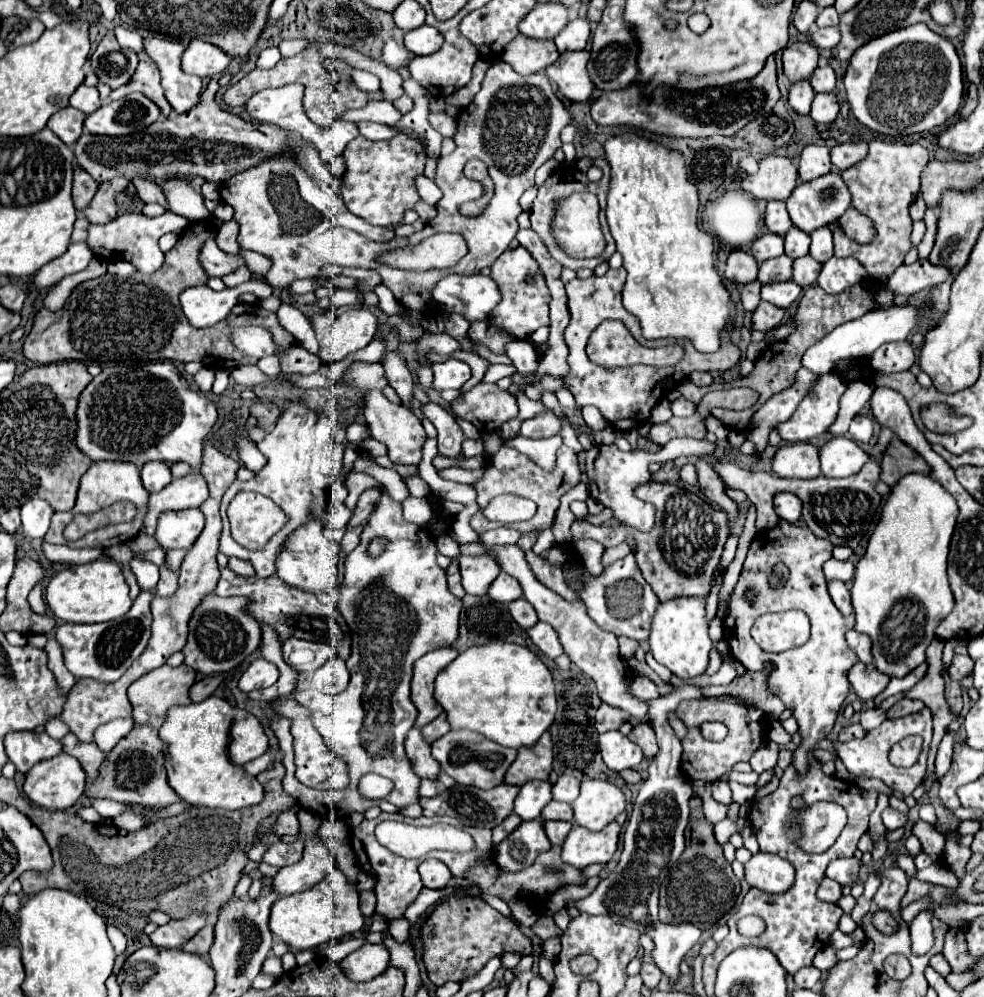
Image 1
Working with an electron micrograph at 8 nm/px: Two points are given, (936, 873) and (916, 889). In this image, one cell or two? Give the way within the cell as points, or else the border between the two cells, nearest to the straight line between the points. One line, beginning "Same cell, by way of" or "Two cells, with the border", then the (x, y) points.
Two cells, with the border (915, 877), (917, 880), (920, 880), (921, 882), (928, 882), (929, 884), (932, 884), (933, 887)

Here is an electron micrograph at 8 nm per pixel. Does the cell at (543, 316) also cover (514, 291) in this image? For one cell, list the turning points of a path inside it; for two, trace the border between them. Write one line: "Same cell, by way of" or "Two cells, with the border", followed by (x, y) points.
Same cell, by way of (524, 299)

